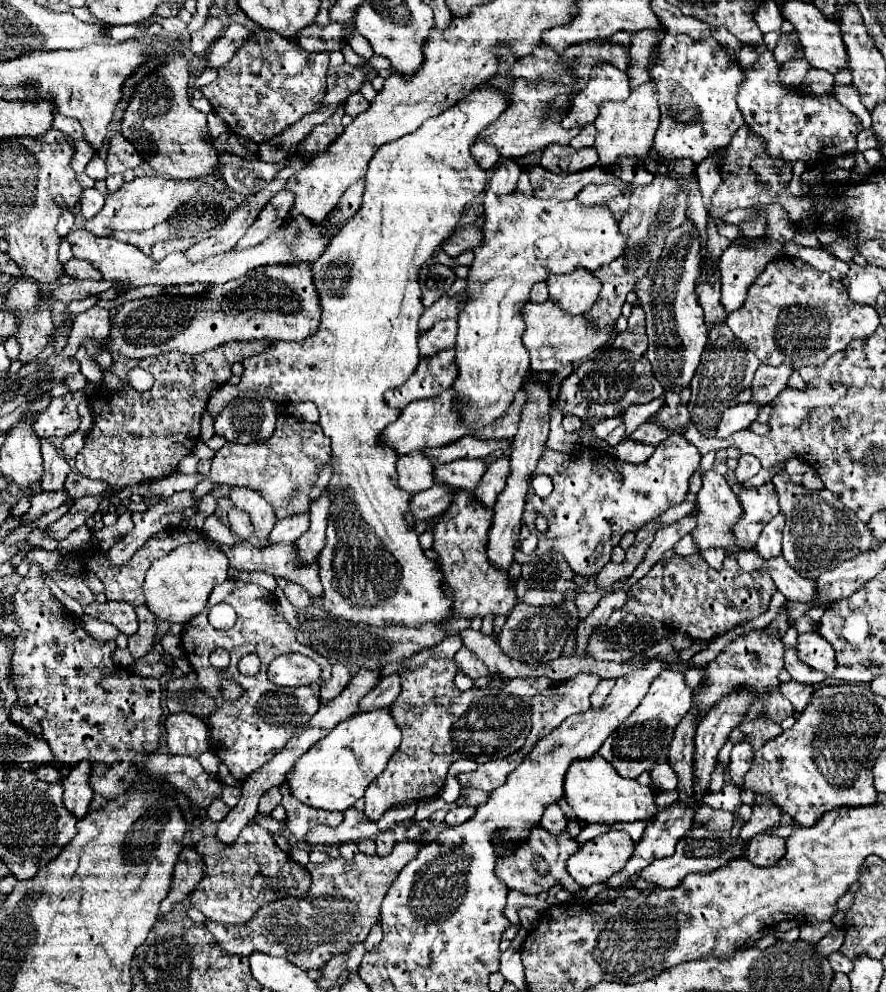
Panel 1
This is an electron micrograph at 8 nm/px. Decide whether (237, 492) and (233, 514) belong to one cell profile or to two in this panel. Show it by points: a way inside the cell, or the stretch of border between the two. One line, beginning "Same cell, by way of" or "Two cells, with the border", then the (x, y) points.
Two cells, with the border (234, 506), (236, 506), (238, 509), (241, 509), (242, 511), (246, 511), (246, 513), (250, 515), (250, 519), (252, 520), (255, 529), (254, 540)

